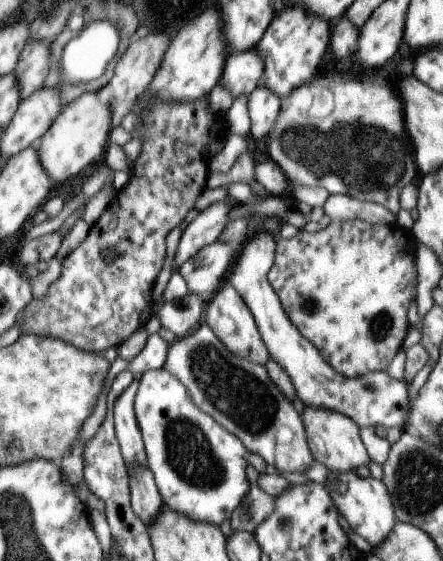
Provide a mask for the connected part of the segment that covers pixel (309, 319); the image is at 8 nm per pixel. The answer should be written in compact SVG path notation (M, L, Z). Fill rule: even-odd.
M360 218L348 222L330 221L326 228L315 233L307 233L302 229L297 229L297 233L292 238L288 238L288 240L276 236L275 253L272 266L269 268L267 274L267 281L276 293L276 296L278 296L278 300L280 300L284 309L284 314L290 319L296 330L318 350L320 356L323 356L325 362L337 373L340 373L347 379L353 379L357 376L384 370L390 360L394 358L394 354L399 351L402 340L410 328L409 320L407 319L407 306L417 295L414 246L415 242L411 231L403 229L396 224L367 226L366 222L360 220Z

